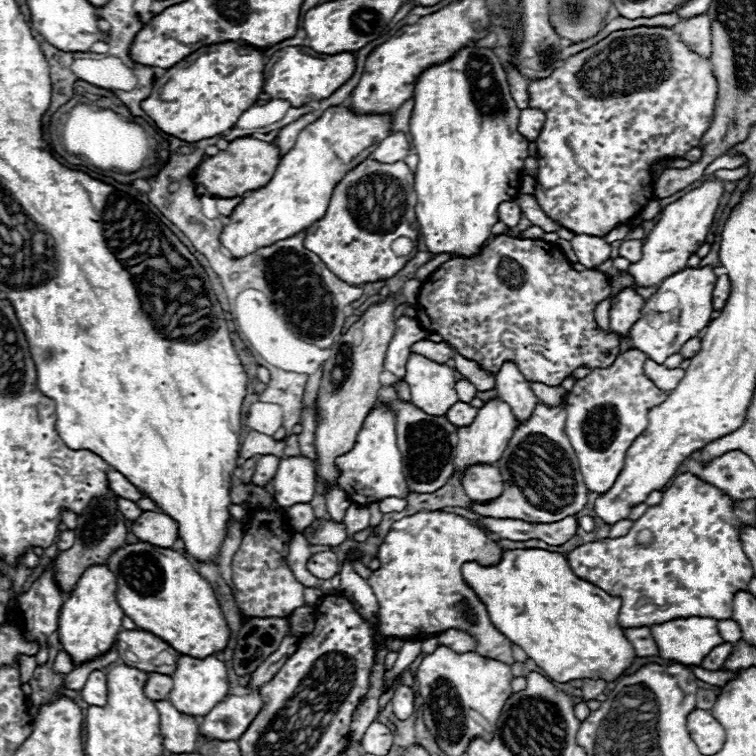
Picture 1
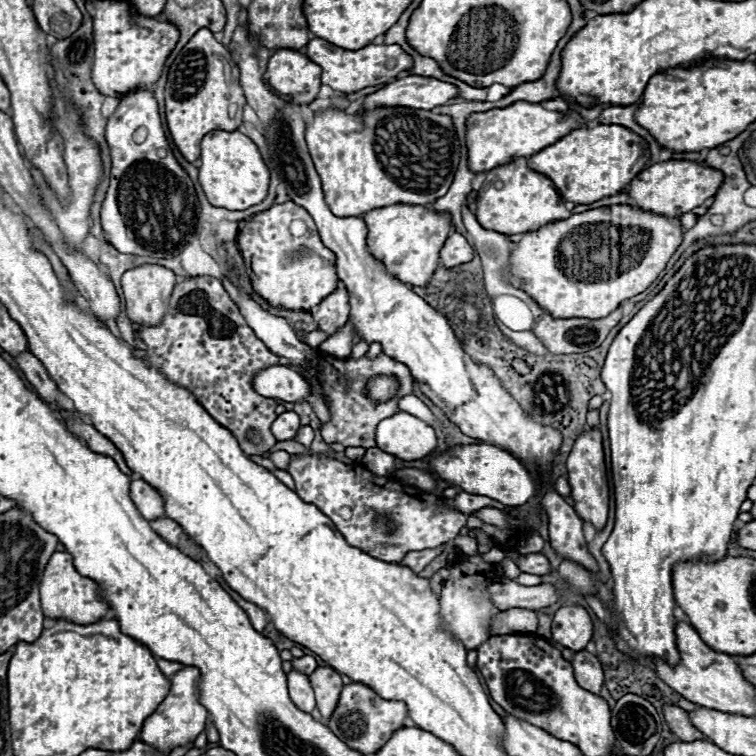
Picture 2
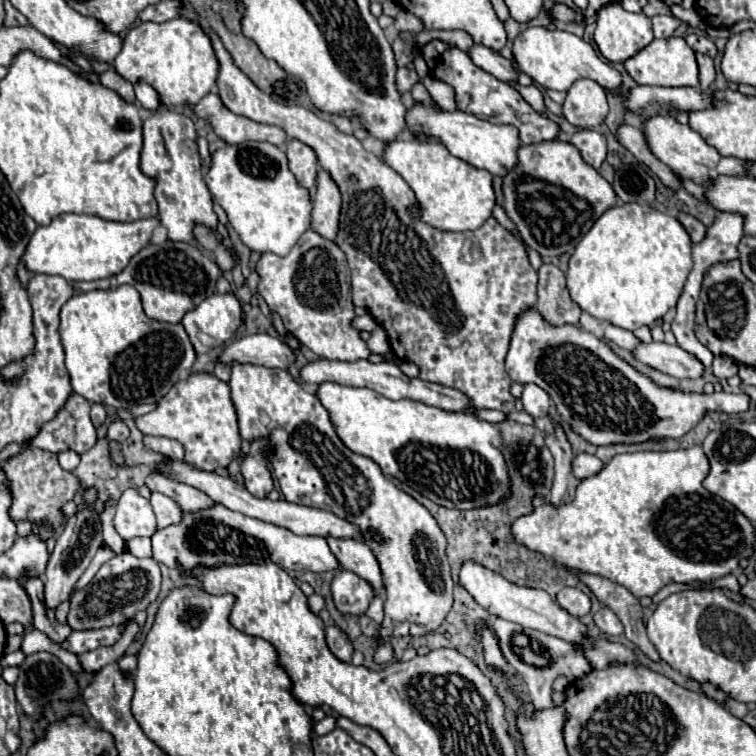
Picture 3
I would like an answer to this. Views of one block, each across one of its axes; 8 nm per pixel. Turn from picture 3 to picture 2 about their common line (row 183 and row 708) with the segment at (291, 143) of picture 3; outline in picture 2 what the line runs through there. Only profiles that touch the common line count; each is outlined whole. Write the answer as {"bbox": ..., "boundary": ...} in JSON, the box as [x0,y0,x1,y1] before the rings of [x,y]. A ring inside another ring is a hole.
{"bbox":[288,670,316,712],"boundary":[[[292,670],[288,674],[288,692],[290,692],[290,698],[292,702],[304,710],[304,712],[312,712],[316,708],[316,700],[314,700],[314,692],[310,688],[310,682],[308,682],[308,676],[306,674],[298,674],[296,670]]]}

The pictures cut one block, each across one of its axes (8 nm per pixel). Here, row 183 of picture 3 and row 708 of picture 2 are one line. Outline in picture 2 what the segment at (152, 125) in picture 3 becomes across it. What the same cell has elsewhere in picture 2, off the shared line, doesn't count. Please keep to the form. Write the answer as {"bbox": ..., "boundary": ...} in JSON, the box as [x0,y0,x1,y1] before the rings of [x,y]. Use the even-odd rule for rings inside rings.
{"bbox":[138,666,208,754],"boundary":[[[184,666],[182,670],[178,670],[176,674],[170,676],[170,692],[168,696],[158,704],[158,708],[144,720],[142,730],[138,734],[138,740],[168,754],[178,746],[188,746],[190,742],[196,740],[196,736],[204,730],[206,726],[206,718],[208,712],[206,708],[198,702],[198,694],[196,694],[196,680],[198,680],[200,672],[194,666]]]}

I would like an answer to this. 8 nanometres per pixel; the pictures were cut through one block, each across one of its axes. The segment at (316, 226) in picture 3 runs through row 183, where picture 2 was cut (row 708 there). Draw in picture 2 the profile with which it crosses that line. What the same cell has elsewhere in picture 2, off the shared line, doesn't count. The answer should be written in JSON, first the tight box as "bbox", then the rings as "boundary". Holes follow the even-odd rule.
{"bbox":[308,666,342,720],"boundary":[[[318,666],[310,676],[308,676],[314,692],[316,692],[316,704],[318,710],[322,712],[324,720],[330,718],[334,712],[334,706],[338,704],[338,694],[342,692],[342,678],[340,674],[330,668],[330,666]]]}

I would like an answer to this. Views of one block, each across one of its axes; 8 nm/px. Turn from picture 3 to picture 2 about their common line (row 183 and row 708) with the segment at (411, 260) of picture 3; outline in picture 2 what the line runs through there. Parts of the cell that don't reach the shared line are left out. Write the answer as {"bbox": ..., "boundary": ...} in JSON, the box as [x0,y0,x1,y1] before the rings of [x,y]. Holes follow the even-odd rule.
{"bbox":[326,684,408,754],"boundary":[[[348,684],[342,688],[340,700],[336,704],[336,710],[332,712],[326,726],[352,750],[358,750],[362,754],[374,754],[394,730],[404,726],[404,720],[408,718],[404,702],[396,700],[384,700],[374,690],[370,690],[364,684]],[[346,716],[346,718],[344,718]]]}

